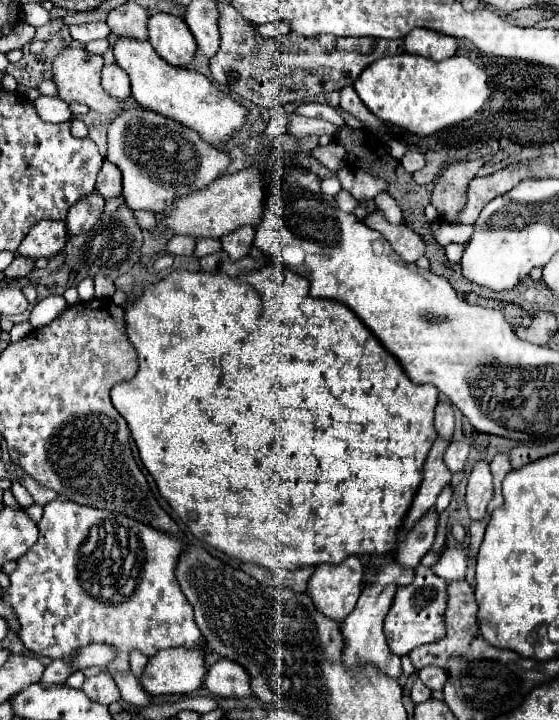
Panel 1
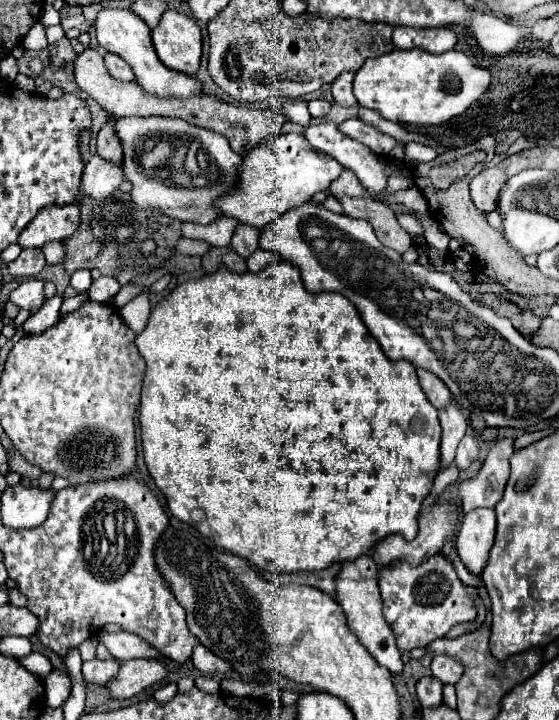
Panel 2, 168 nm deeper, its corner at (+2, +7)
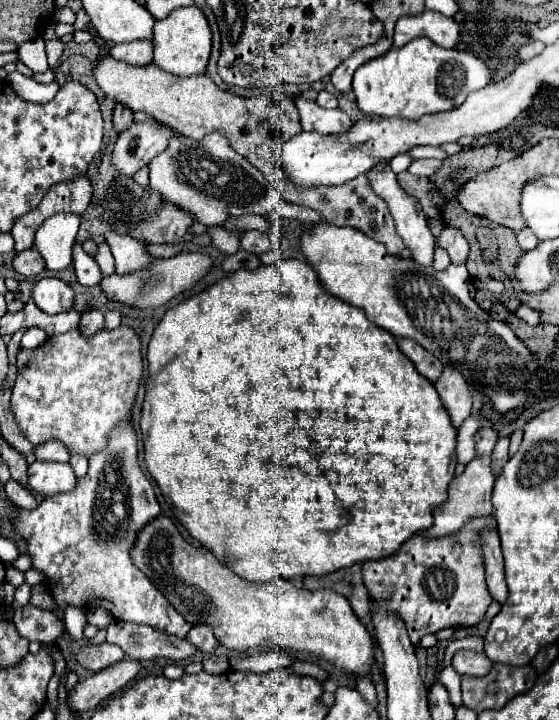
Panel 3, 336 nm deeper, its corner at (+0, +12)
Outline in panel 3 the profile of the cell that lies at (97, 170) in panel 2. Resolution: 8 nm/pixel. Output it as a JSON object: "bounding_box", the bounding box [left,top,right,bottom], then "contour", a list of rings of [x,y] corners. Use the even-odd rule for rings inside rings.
{"bounding_box":[113,122,173,176],"contour":[[[161,122],[135,124],[123,132],[113,148],[113,168],[123,176],[133,176],[137,170],[167,148],[173,130]]]}

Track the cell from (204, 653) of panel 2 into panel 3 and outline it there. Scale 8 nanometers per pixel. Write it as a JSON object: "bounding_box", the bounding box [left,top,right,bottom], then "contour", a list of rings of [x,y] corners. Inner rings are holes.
{"bounding_box":[187,626,217,654],"contour":[[[193,626],[191,628],[191,632],[187,634],[187,640],[197,648],[197,650],[201,650],[203,654],[213,654],[215,652],[215,648],[217,648],[217,640],[215,640],[215,636],[213,636],[213,632],[209,630],[209,626]]]}

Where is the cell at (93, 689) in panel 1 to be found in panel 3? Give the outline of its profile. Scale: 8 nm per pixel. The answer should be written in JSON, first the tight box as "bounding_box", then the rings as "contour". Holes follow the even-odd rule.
{"bounding_box":[77,644,125,672],"contour":[[[99,644],[99,646],[85,646],[79,650],[77,654],[77,660],[83,668],[87,668],[89,672],[101,672],[103,668],[123,660],[125,654],[119,646],[113,646],[113,644]]]}

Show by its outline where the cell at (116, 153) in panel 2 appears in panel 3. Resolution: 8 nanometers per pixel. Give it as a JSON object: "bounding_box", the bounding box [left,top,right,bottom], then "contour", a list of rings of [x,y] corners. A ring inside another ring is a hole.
{"bounding_box":[113,104,133,134],"contour":[[[117,104],[115,110],[113,110],[113,128],[117,134],[125,132],[125,128],[129,128],[129,124],[133,124],[133,112],[123,106],[123,104]]]}

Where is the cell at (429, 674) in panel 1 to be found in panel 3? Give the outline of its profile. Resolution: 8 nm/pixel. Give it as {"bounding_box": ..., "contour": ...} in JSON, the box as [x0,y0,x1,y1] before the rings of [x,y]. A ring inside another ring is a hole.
{"bounding_box":[451,650,491,676],"contour":[[[459,650],[455,652],[451,666],[455,668],[457,674],[469,674],[469,676],[485,676],[491,668],[491,660],[481,654],[481,652],[473,652],[473,650]]]}

